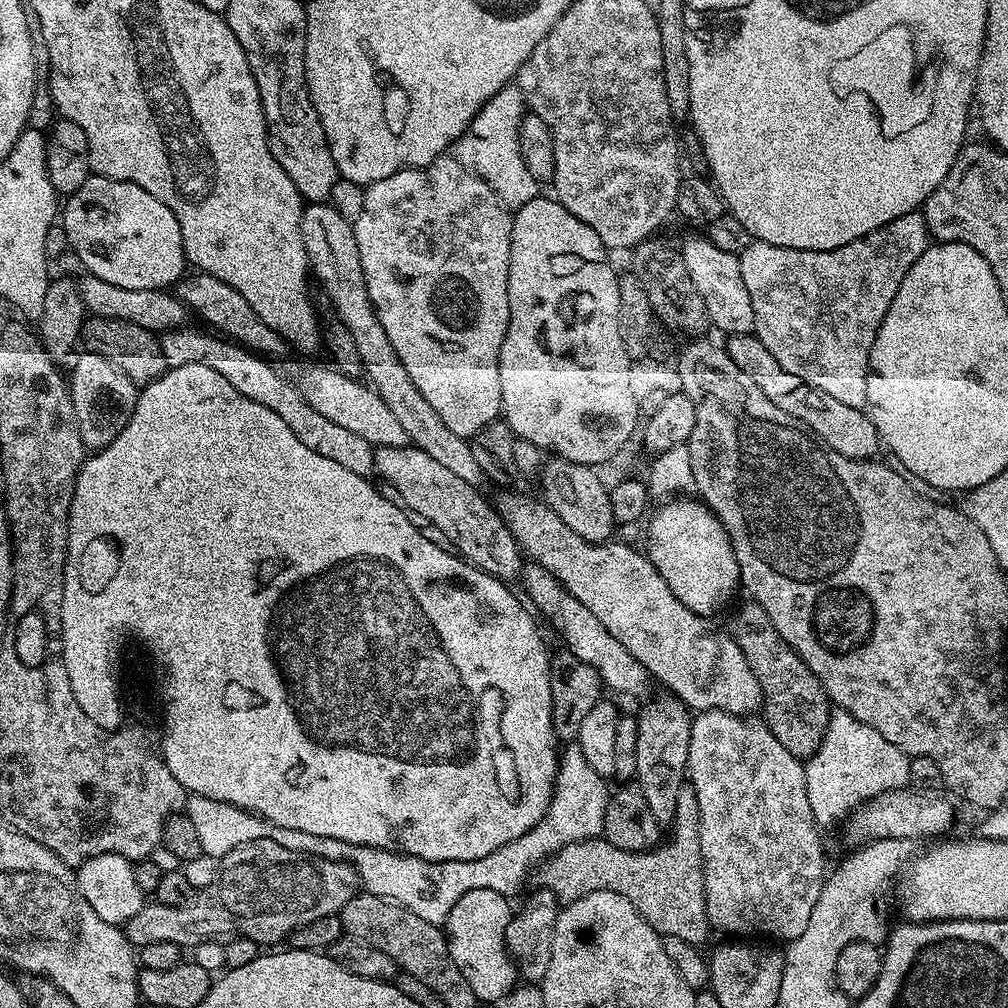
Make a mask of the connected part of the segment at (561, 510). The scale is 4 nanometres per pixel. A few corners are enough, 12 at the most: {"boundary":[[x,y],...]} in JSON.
{"boundary":[[552,458],[543,503],[574,534],[607,543],[616,523],[591,465]]}

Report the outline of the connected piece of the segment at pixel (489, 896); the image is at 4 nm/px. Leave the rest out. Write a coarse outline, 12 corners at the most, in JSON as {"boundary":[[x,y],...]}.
{"boundary":[[502,892],[454,902],[450,958],[477,1001],[518,984],[504,944],[514,913]]}

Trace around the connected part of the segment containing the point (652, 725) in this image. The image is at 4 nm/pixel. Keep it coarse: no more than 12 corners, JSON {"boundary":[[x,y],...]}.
{"boundary":[[663,695],[636,716],[634,780],[661,830],[686,783],[693,713]]}

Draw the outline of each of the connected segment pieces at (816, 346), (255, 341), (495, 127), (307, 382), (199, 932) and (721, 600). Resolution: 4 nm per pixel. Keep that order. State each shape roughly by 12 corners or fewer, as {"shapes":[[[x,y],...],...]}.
{"shapes":[[[923,211],[834,250],[739,254],[754,335],[866,405],[878,326],[928,249]],[[198,272],[174,292],[211,329],[268,358],[288,345],[246,298]],[[519,83],[478,110],[450,155],[509,210],[538,182],[518,146]],[[335,367],[294,369],[291,383],[330,422],[373,449],[409,445],[371,386]],[[259,840],[186,906],[145,903],[129,944],[276,946],[358,892],[348,864]],[[676,498],[646,555],[687,609],[710,618],[740,567],[706,504]]]}

